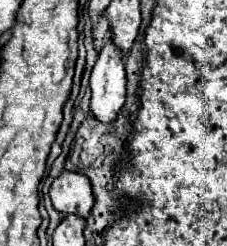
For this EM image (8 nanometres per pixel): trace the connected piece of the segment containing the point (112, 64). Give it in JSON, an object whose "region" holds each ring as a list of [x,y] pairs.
{"region":[[[109,42],[91,72],[91,104],[89,112],[101,124],[111,124],[117,120],[119,110],[125,104],[125,60],[117,46]]]}

